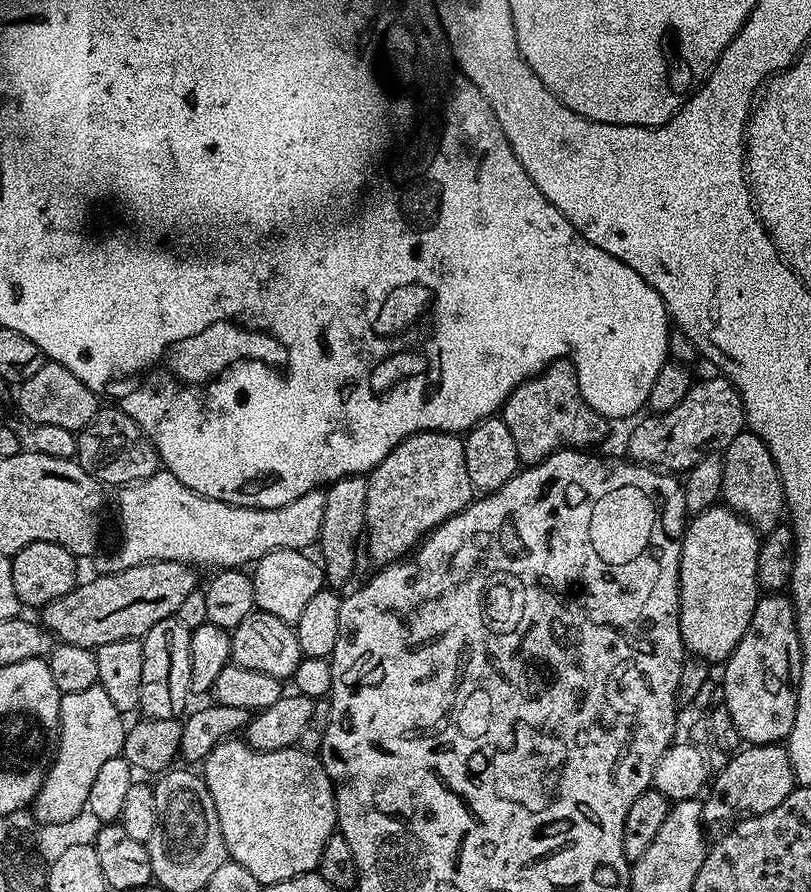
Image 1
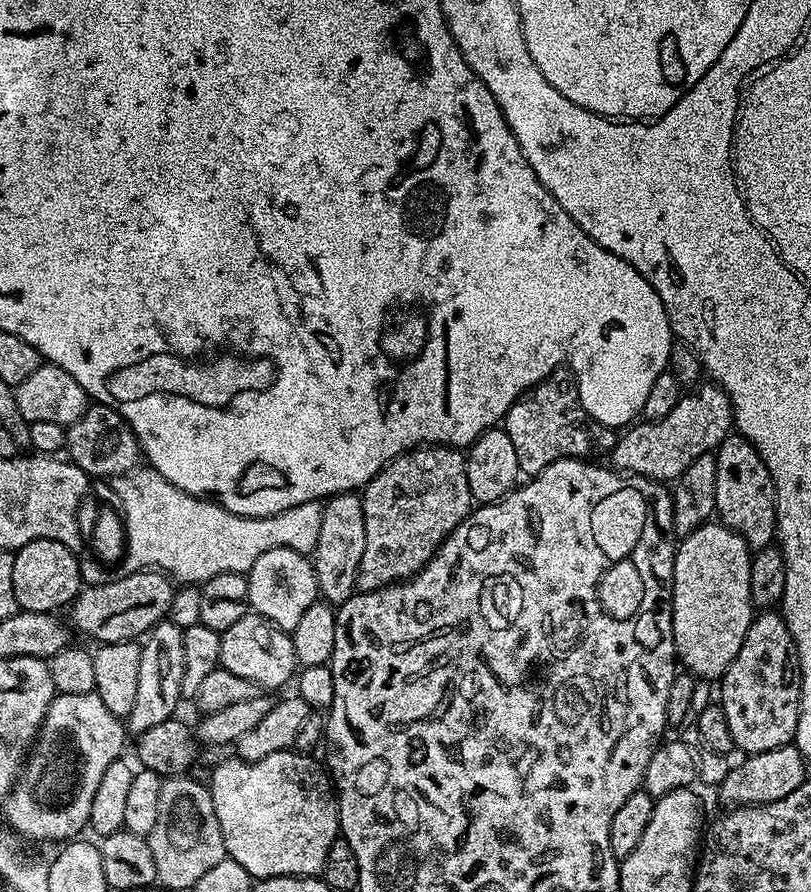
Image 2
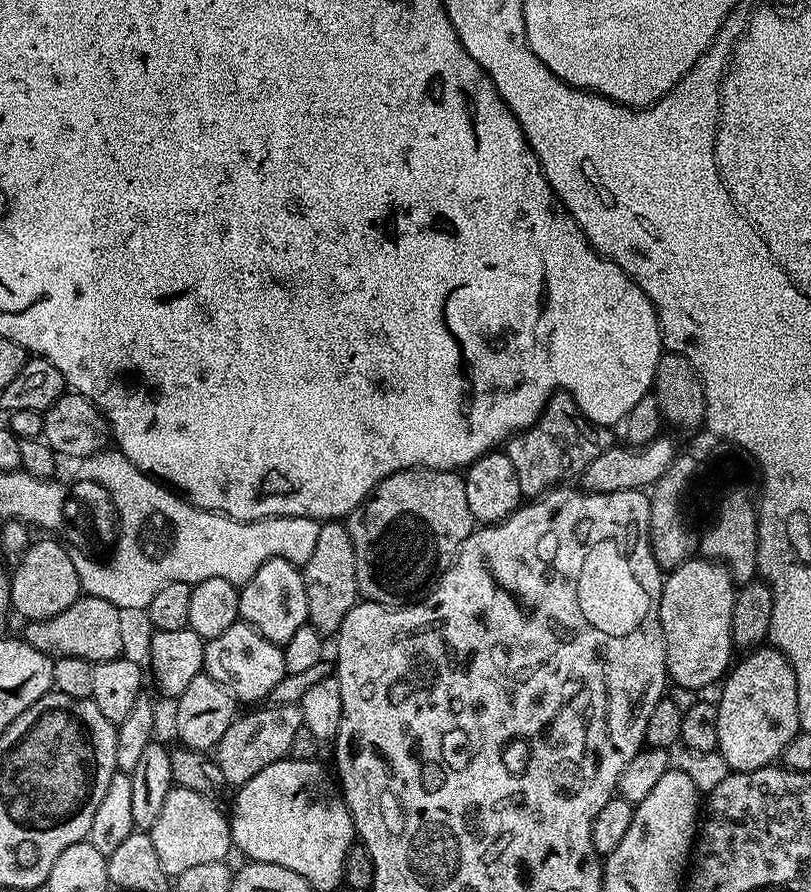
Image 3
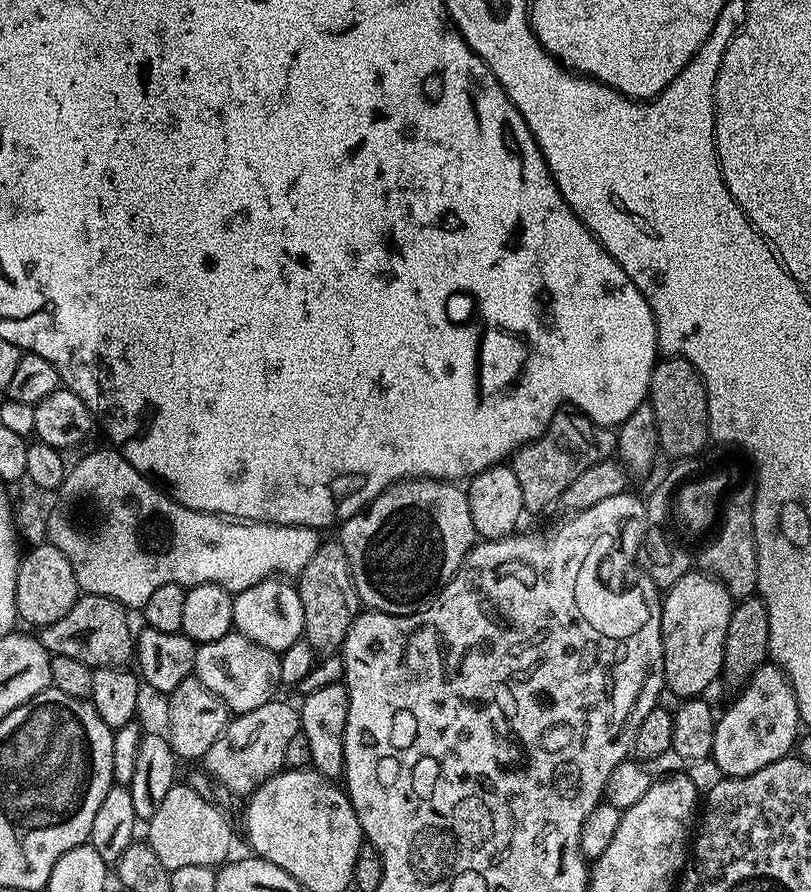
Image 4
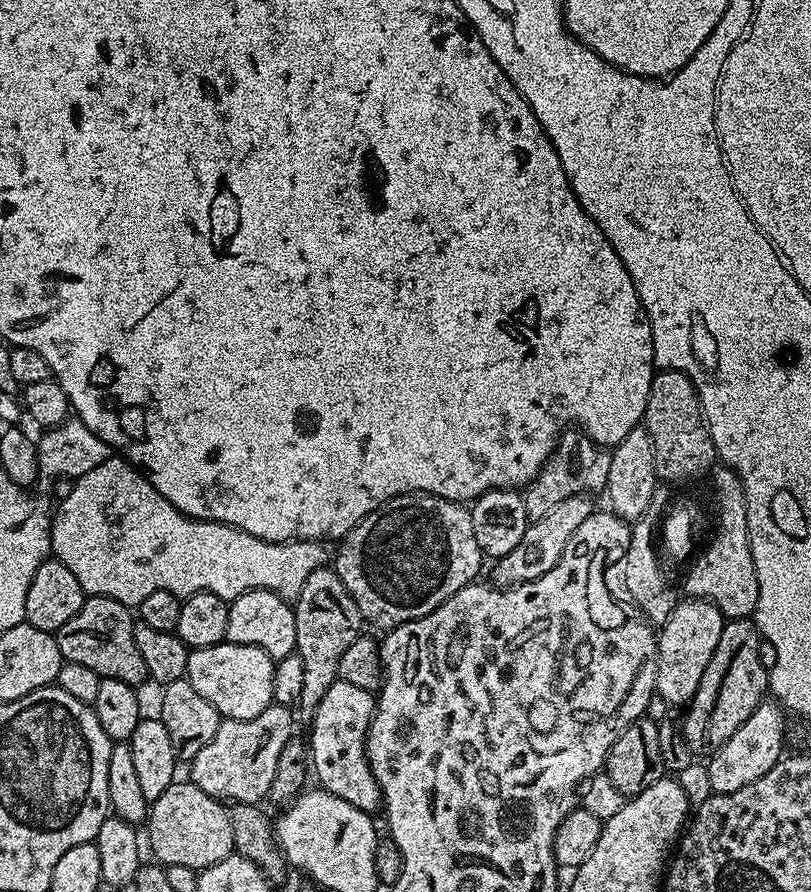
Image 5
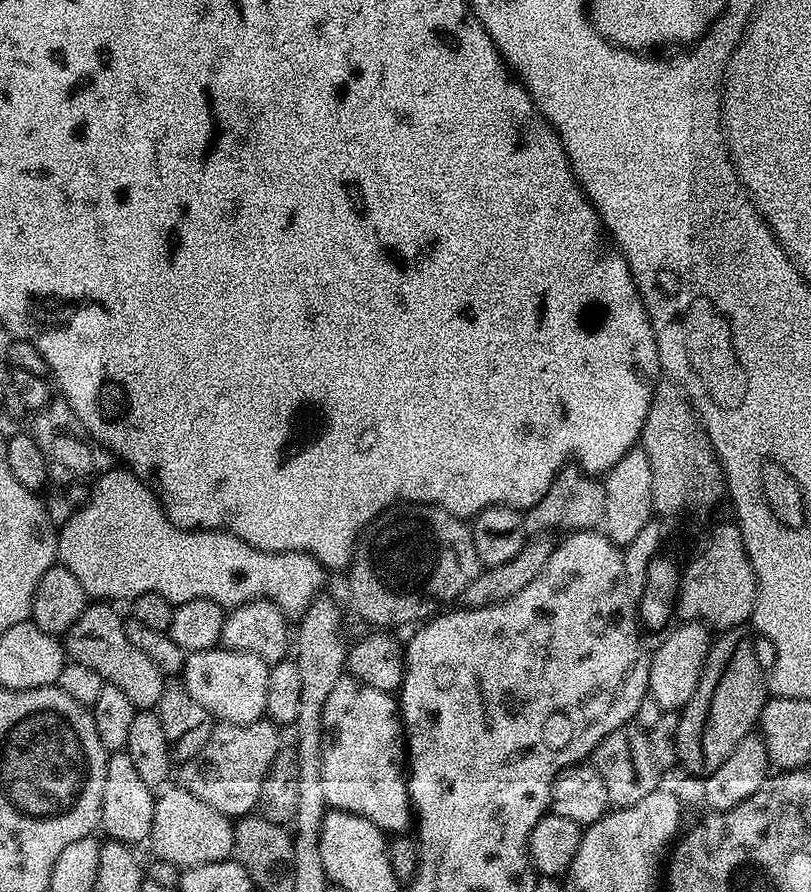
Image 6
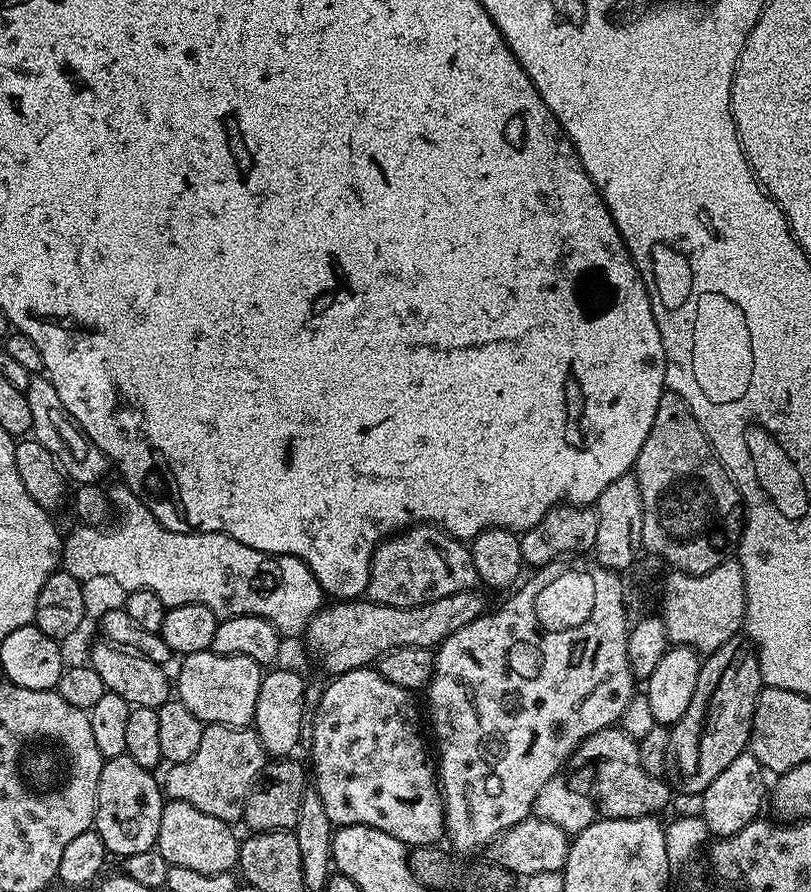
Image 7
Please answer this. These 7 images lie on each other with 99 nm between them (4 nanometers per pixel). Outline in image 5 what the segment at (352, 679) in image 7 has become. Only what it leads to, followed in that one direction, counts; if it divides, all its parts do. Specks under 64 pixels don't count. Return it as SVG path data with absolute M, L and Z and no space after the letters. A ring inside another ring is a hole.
M337 678L326 690L322 702L310 714L312 733L306 736L307 750L310 753L310 768L316 774L319 787L330 794L338 794L350 806L372 814L381 807L376 779L366 763L366 733L376 713L376 696L354 686L351 682Z

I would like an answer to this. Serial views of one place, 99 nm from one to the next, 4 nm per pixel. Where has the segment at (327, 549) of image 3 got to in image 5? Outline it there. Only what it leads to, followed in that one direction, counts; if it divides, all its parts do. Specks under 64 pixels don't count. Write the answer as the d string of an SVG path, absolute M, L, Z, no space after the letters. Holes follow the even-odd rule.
M325 566L314 570L310 578L306 578L306 586L296 595L294 601L296 610L296 651L295 655L302 658L304 671L302 694L298 701L298 708L304 714L311 714L322 702L326 690L338 678L338 661L346 646L362 635L362 621L360 611L350 598L346 586L342 586L342 578L338 578L335 567Z

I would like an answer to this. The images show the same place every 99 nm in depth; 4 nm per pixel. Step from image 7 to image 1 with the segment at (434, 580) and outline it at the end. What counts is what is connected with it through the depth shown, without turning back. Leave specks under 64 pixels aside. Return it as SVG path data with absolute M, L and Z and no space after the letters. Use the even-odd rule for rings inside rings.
M415 432L405 438L397 448L390 450L390 454L386 454L386 458L382 458L380 465L372 469L368 476L364 519L378 528L370 548L377 565L387 566L411 553L433 528L468 507L473 499L474 489L470 474L466 474L464 441L457 433Z

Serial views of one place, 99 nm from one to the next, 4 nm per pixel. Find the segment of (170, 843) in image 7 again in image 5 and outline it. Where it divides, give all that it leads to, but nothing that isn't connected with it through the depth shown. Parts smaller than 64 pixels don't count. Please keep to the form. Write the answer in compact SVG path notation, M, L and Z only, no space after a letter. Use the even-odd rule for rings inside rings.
M173 782L169 788L166 790L162 790L162 794L157 800L151 801L150 807L148 809L148 815L146 817L146 825L148 824L148 840L146 836L146 844L152 847L152 852L157 861L161 865L167 866L173 864L174 866L190 866L191 868L195 868L197 870L201 868L209 868L210 866L214 866L214 862L222 862L222 858L226 858L227 856L233 855L234 852L234 833L230 831L230 818L228 817L228 808L225 807L221 801L218 801L213 798L210 794L206 794L202 790L198 790L198 786L194 786L191 782L184 782L184 784L180 784L181 782Z

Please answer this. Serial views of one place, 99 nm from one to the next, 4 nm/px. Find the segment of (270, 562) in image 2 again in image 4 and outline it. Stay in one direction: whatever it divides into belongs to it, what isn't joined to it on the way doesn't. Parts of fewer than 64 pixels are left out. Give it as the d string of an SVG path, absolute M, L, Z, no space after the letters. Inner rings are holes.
M269 578L235 593L232 601L233 629L241 632L246 638L258 642L258 646L266 646L266 650L277 654L294 646L294 642L298 642L304 635L304 615L299 591L288 584L291 583L284 578Z

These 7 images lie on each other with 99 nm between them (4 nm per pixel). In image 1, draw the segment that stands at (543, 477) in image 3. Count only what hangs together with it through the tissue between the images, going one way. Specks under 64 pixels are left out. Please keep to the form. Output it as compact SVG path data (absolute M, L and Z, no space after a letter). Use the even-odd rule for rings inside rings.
M571 359L555 360L542 372L524 380L504 401L502 418L514 438L520 463L531 466L540 463L564 442L566 446L592 446L608 436L609 421L594 411L580 393L580 379Z

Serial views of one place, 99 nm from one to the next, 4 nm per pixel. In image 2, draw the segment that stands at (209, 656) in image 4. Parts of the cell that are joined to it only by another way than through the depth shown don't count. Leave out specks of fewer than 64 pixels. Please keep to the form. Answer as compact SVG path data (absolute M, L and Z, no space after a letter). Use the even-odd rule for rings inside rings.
M249 610L234 622L234 626L220 633L219 667L230 670L230 674L236 674L238 678L249 680L257 689L278 690L297 671L294 642L289 633Z

